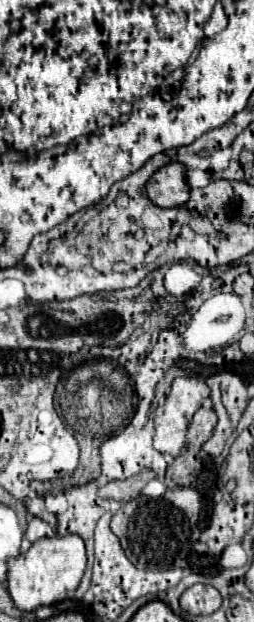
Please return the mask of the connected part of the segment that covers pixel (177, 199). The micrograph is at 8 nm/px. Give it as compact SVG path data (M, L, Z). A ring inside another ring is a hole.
M169 163L161 167L147 185L147 197L159 207L181 207L189 199L189 185L183 163Z

